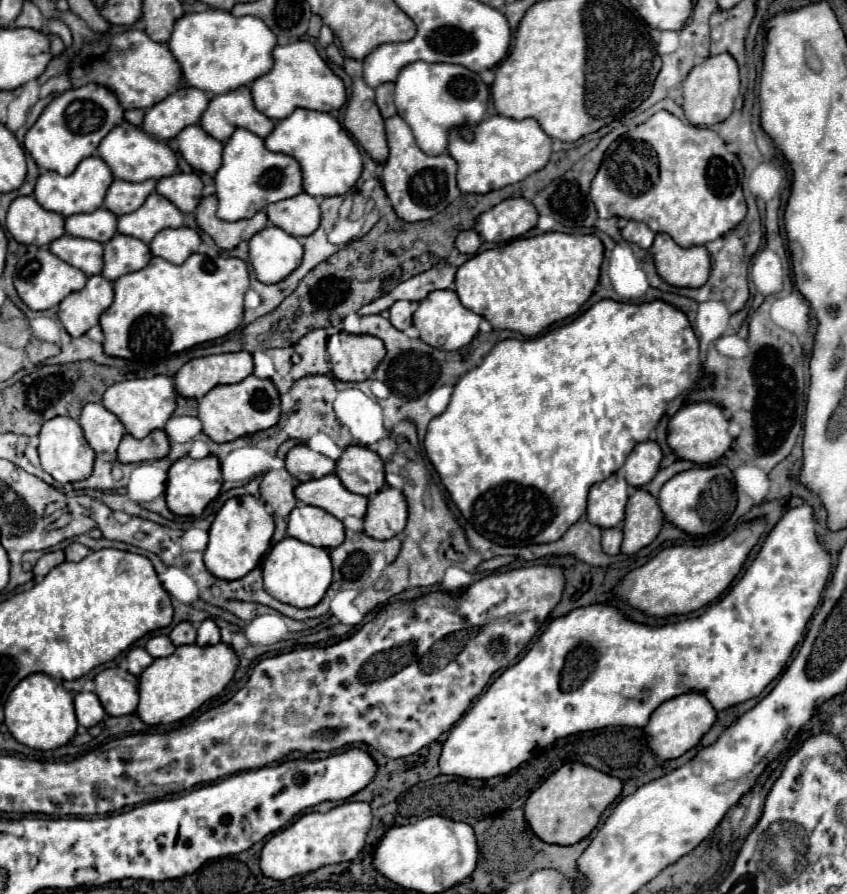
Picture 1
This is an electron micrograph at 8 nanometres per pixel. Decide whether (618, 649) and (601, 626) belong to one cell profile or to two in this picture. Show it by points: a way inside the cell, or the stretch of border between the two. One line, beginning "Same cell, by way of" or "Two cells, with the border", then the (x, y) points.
Same cell, by way of (626, 646), (612, 637)

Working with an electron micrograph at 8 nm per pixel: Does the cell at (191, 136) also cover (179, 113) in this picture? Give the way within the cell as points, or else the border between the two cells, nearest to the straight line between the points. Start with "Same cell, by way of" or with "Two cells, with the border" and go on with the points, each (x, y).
Two cells, with the border (174, 142), (175, 138), (180, 134), (180, 131), (183, 131), (186, 127), (189, 127), (190, 125), (199, 124)

